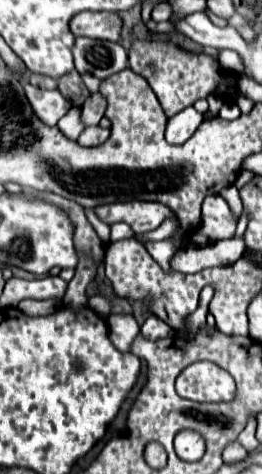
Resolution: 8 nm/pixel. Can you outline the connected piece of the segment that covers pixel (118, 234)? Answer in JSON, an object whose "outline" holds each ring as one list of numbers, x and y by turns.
{"outline":[[114,223,112,225,112,241,130,239,130,237,134,237,134,231,130,225,126,225,126,223]]}

